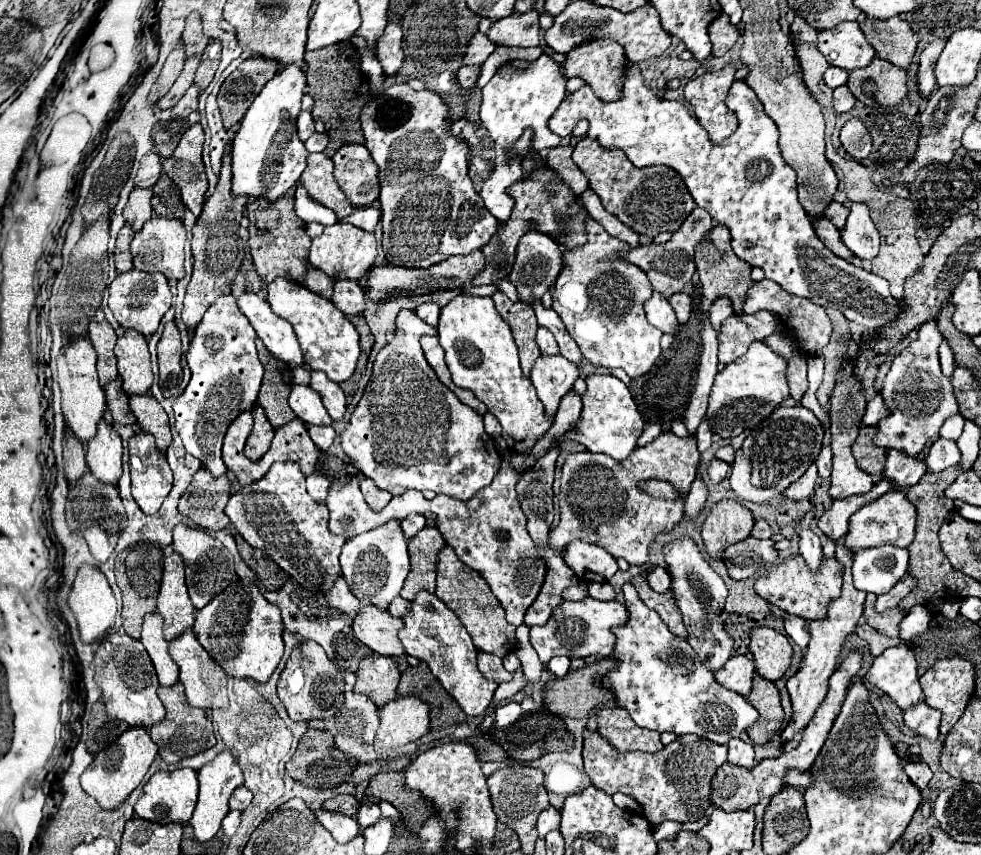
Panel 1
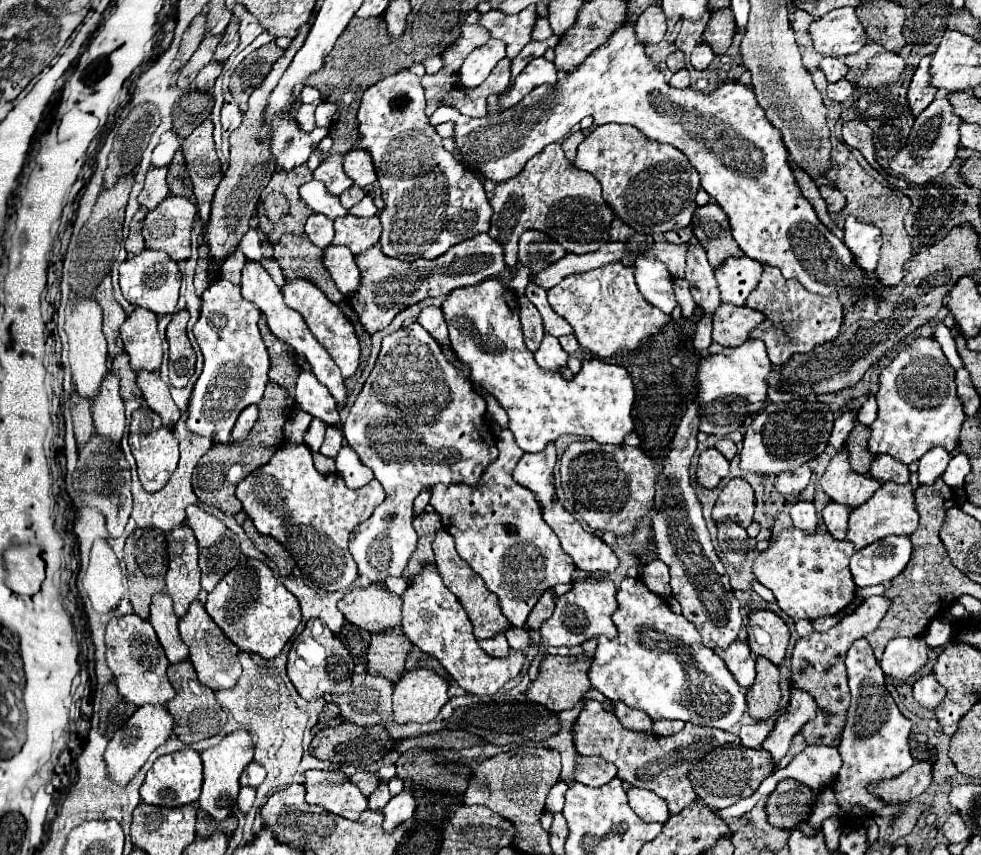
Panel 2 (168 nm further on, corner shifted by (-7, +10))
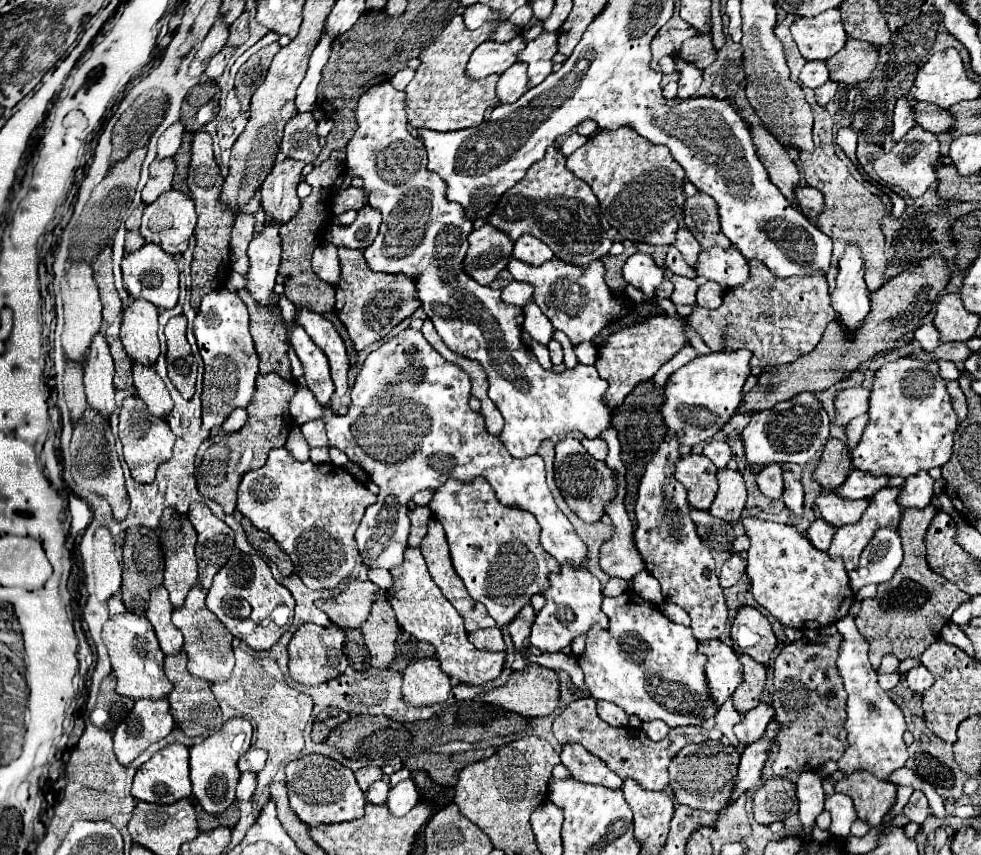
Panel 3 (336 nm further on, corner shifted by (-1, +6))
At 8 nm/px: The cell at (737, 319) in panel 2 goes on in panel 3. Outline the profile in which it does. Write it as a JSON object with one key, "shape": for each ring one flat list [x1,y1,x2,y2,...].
{"shape":[[707,281,705,285,699,287,697,291,697,305,707,307,707,309,717,309,721,303,721,287,713,281]]}

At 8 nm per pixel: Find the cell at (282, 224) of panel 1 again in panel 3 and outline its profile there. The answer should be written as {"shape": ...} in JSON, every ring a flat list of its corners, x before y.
{"shape":[[287,157,275,163,273,171,263,181,261,201,263,201,265,217,269,221,275,219,275,221,287,223,297,213,297,207,301,205,297,197,297,185,299,185,303,167,305,167,303,161,295,161]]}

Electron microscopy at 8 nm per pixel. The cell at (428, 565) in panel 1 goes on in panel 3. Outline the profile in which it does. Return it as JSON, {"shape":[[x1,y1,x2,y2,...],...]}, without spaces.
{"shape":[[415,507,413,511,409,511,409,519,411,519,411,531,409,531,409,545,419,547,421,539,427,533,427,523,431,519,431,511,427,507]]}

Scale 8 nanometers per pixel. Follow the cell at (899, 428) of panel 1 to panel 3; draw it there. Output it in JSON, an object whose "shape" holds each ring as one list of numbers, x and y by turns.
{"shape":[[901,357,893,363,885,363,875,373,867,415,869,421,861,441,851,451,853,469,875,477,899,475,907,479,909,475,941,467,949,461,959,419,953,413,937,363,913,357]]}

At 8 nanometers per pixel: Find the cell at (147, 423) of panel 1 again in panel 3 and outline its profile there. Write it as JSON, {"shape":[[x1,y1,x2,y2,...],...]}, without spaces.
{"shape":[[133,365,133,379,137,395,147,403,149,411,157,417,167,417,169,409,173,407,171,395,163,383,163,379,155,373,151,365]]}

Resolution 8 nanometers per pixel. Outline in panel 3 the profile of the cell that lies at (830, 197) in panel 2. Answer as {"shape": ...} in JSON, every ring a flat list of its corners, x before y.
{"shape":[[797,187,795,189,795,199,797,199,797,207,799,211,807,217,807,219,815,219,821,209,823,209,823,197,821,191,813,189,813,187]]}

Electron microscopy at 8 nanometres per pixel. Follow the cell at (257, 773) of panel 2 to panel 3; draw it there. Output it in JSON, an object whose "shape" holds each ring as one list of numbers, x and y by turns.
{"shape":[[249,747,249,751,239,759,239,771,245,773,245,771,253,771,253,773,259,773,265,765,265,759,267,759,267,753,263,749,257,749,257,747]]}

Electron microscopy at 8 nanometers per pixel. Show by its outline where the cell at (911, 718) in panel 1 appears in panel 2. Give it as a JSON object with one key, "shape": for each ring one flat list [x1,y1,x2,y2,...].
{"shape":[[925,675,913,683,913,697,919,705,927,709,937,709,937,705,945,699,945,689,937,683,933,675]]}

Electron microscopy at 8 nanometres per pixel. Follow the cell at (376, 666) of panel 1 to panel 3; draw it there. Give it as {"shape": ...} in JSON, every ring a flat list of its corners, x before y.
{"shape":[[379,589,371,607,369,619,361,625,365,645,371,653,373,667,389,667,395,659,395,639,399,635,399,625,395,613,387,601,385,589]]}

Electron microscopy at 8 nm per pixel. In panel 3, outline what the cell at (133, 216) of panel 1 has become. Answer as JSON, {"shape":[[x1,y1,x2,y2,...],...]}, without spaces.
{"shape":[[155,159,149,167,149,181,143,189,143,203,153,203,161,193,171,189,173,183,173,175,175,175,175,159]]}

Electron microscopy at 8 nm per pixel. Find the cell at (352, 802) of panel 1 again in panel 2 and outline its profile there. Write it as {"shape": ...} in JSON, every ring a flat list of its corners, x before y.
{"shape":[[357,771,355,775,349,777,349,781,351,781,353,785,357,785,359,791,361,791,365,797,369,797,369,795,375,791,375,787,379,785,377,775,373,775,373,773,365,773,365,771]]}

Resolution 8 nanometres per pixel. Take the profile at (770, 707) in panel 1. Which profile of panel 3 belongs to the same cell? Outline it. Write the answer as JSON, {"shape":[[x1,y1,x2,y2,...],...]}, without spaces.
{"shape":[[739,655,739,661,743,663,743,683,733,693,733,705,739,713,747,713,749,709,757,707,759,697,765,689,767,671,765,665,753,661,751,657]]}

